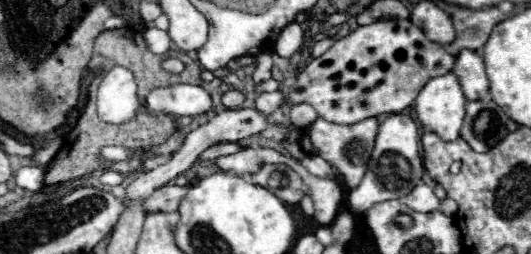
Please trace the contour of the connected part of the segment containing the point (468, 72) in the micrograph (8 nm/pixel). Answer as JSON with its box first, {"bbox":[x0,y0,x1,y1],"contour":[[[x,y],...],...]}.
{"bbox":[454,51,488,101],"contour":[[[460,51],[456,57],[454,73],[468,101],[484,99],[488,95],[488,79],[484,71],[484,61],[476,51]]]}

